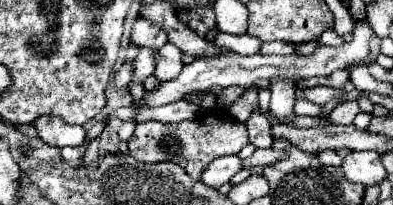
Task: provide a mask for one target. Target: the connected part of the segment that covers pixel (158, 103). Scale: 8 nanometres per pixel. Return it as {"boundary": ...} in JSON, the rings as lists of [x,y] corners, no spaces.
{"boundary":[[[358,21],[356,29],[354,29],[354,39],[350,43],[344,43],[342,47],[330,47],[330,45],[318,45],[316,51],[312,55],[300,57],[296,53],[292,55],[252,55],[252,57],[242,57],[242,55],[226,55],[226,59],[194,59],[190,65],[186,65],[182,69],[182,73],[178,75],[178,79],[160,83],[156,89],[146,91],[144,97],[140,101],[134,101],[134,107],[162,107],[168,103],[176,103],[180,99],[184,99],[190,93],[196,91],[208,91],[210,87],[218,85],[218,87],[230,87],[230,85],[240,85],[240,87],[252,87],[258,79],[274,79],[274,77],[282,77],[282,79],[292,79],[292,77],[328,77],[332,75],[336,69],[342,69],[346,65],[352,65],[356,61],[362,61],[370,55],[370,47],[368,47],[368,39],[374,31],[370,29],[370,25],[366,21]]]}

